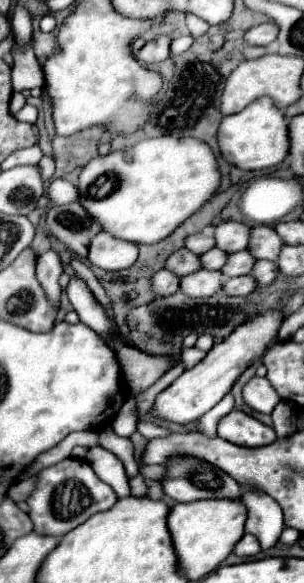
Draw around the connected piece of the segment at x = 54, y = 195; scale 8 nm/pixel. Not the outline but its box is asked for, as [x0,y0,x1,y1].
[49,178,79,204]

